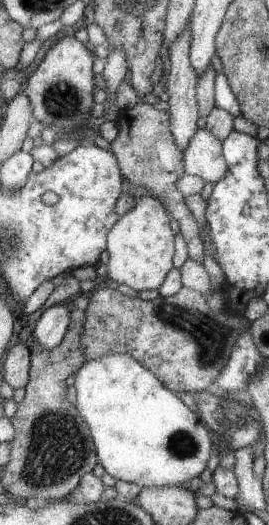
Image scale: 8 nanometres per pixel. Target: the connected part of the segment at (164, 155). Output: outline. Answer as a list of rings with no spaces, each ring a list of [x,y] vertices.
[[[138,103],[130,109],[119,110],[114,119],[117,134],[108,144],[116,157],[122,179],[127,179],[132,186],[144,187],[157,200],[164,201],[169,217],[180,226],[180,235],[186,242],[188,258],[202,264],[205,251],[200,235],[200,228],[190,211],[185,207],[184,195],[178,193],[176,180],[184,175],[182,149],[174,145],[169,127],[169,113],[156,110],[150,104]]]

